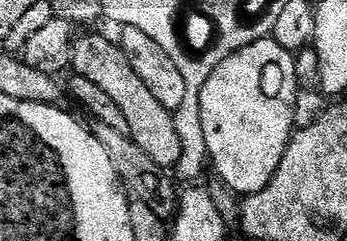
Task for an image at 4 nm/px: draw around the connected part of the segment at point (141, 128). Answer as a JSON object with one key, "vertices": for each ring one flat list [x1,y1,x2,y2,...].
{"vertices":[[86,34,82,39,73,43,70,51,70,65,74,74,84,76,84,80,92,80,92,84,100,84,104,93,113,100,116,108,128,120,128,137,156,164,163,168,177,167,182,148,180,135,176,132,174,115,171,110,164,108,156,96,144,85,144,80,136,76,132,64,128,64,128,56,124,56,121,45,102,34]]}

